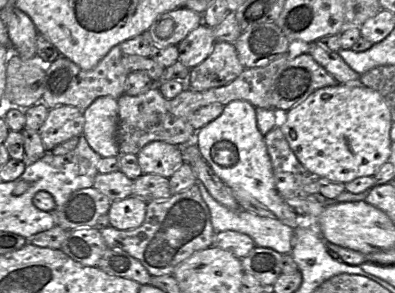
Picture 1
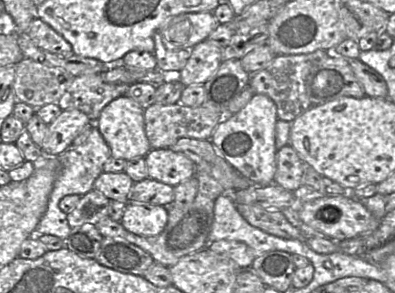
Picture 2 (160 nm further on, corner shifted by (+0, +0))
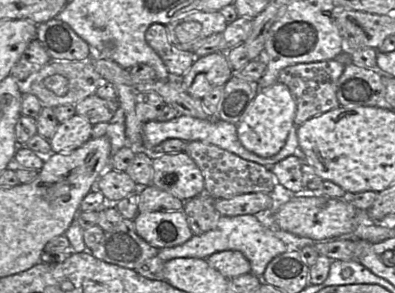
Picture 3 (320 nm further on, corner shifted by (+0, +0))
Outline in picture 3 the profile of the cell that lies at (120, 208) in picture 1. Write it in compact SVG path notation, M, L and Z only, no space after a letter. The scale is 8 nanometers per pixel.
M182 210L139 212L133 222L137 234L159 250L182 245L193 236Z

